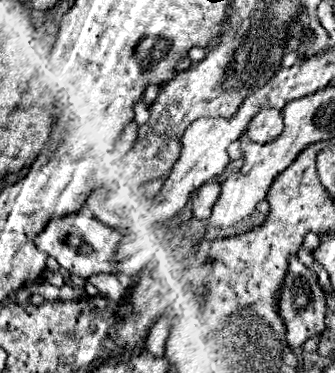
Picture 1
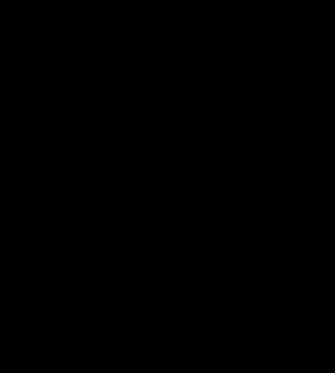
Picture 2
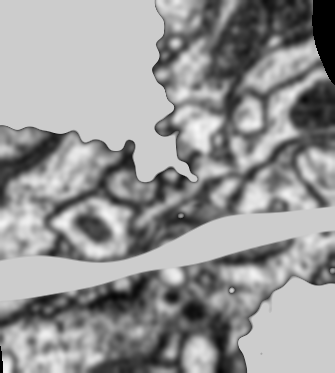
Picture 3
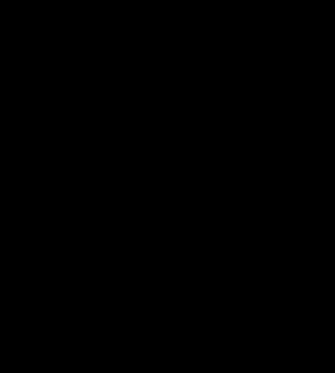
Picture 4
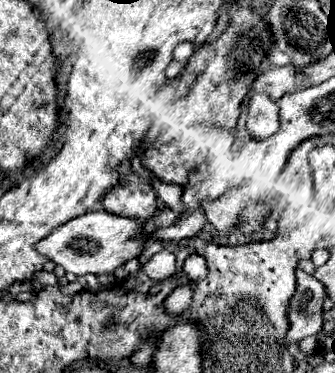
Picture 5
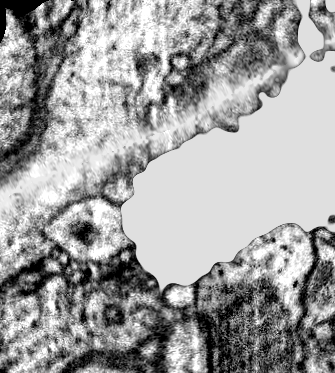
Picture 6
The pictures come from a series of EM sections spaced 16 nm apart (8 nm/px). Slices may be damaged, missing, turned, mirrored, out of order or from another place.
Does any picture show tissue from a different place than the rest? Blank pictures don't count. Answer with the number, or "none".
none

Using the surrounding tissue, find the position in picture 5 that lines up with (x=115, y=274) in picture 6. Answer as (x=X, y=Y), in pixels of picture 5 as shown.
(x=117, y=286)

